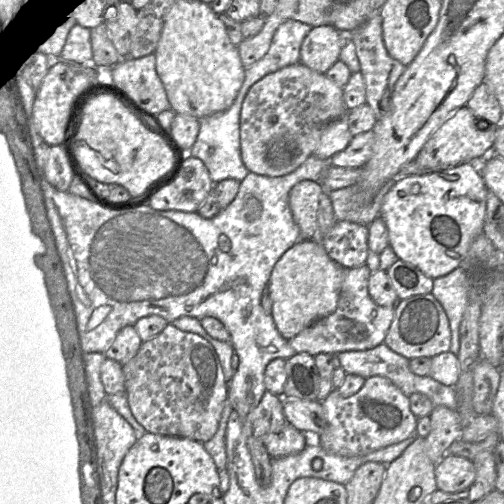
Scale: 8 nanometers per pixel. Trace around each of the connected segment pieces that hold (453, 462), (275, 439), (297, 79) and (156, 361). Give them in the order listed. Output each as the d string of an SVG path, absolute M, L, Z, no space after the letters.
M445 454L435 467L437 489L456 493L468 489L475 481L473 461L462 456Z
M286 423L279 431L265 436L263 443L271 458L283 457L301 452L306 446L306 435Z
M301 62L267 74L251 86L242 103L241 159L249 172L269 177L287 175L314 154L323 128L347 111L343 87Z
M168 323L158 335L141 343L133 357L131 378L125 381L125 393L133 416L147 432L204 443L218 429L228 395L228 383L213 346L199 335L181 331Z

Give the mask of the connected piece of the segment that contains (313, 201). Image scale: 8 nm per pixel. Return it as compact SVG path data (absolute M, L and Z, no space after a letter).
M302 180L289 192L289 206L298 226L301 239L319 239L317 212L322 193L326 192L321 182Z

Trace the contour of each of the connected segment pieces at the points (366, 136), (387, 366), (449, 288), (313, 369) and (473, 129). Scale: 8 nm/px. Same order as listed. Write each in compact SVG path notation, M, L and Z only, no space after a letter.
M372 130L352 137L348 146L330 158L330 165L361 169L371 158L374 144Z
M384 343L364 351L340 352L337 357L346 374L358 375L364 379L372 376L386 377L406 396L413 393L421 393L431 400L434 407L442 405L450 409L457 409L457 394L454 387L446 386L429 375L419 376L414 374L409 368L409 359L395 353Z
M457 267L450 273L433 279L431 293L443 307L451 331L450 349L457 355L460 348L459 326L468 304L468 271Z
M301 352L285 360L284 396L306 401L316 400L319 392L319 375L314 356Z
M466 106L457 109L430 135L414 160L431 171L442 171L462 162L480 162L493 151L497 125L479 128L477 121L486 120L476 118Z

